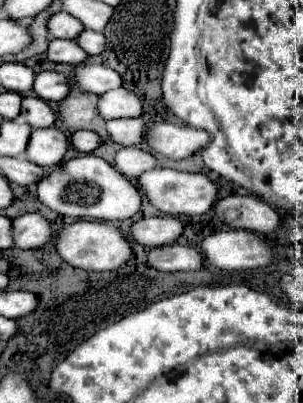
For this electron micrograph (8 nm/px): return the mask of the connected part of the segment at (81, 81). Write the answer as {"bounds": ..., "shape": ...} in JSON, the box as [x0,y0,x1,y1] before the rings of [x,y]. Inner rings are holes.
{"bounds":[76,66,122,96],"shape":[[[78,66],[76,68],[76,84],[92,94],[102,96],[108,90],[120,88],[122,78],[108,66]]]}

